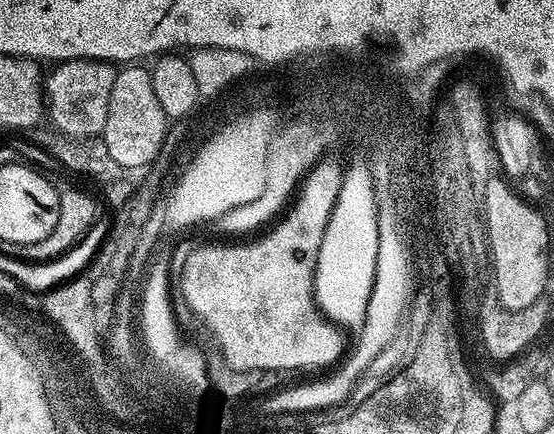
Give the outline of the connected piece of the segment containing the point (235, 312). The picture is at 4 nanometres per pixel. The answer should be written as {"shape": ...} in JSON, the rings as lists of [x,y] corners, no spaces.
{"shape":[[[318,162],[305,175],[291,206],[284,212],[285,220],[278,227],[270,226],[270,231],[262,239],[254,243],[241,241],[238,247],[198,245],[182,270],[182,287],[193,287],[190,309],[200,322],[209,326],[215,343],[223,347],[227,365],[236,370],[298,370],[304,363],[329,363],[329,359],[333,359],[341,348],[342,332],[337,331],[338,328],[318,310],[313,293],[317,254],[336,203],[343,172],[340,166],[337,168],[335,164],[327,162]]]}

